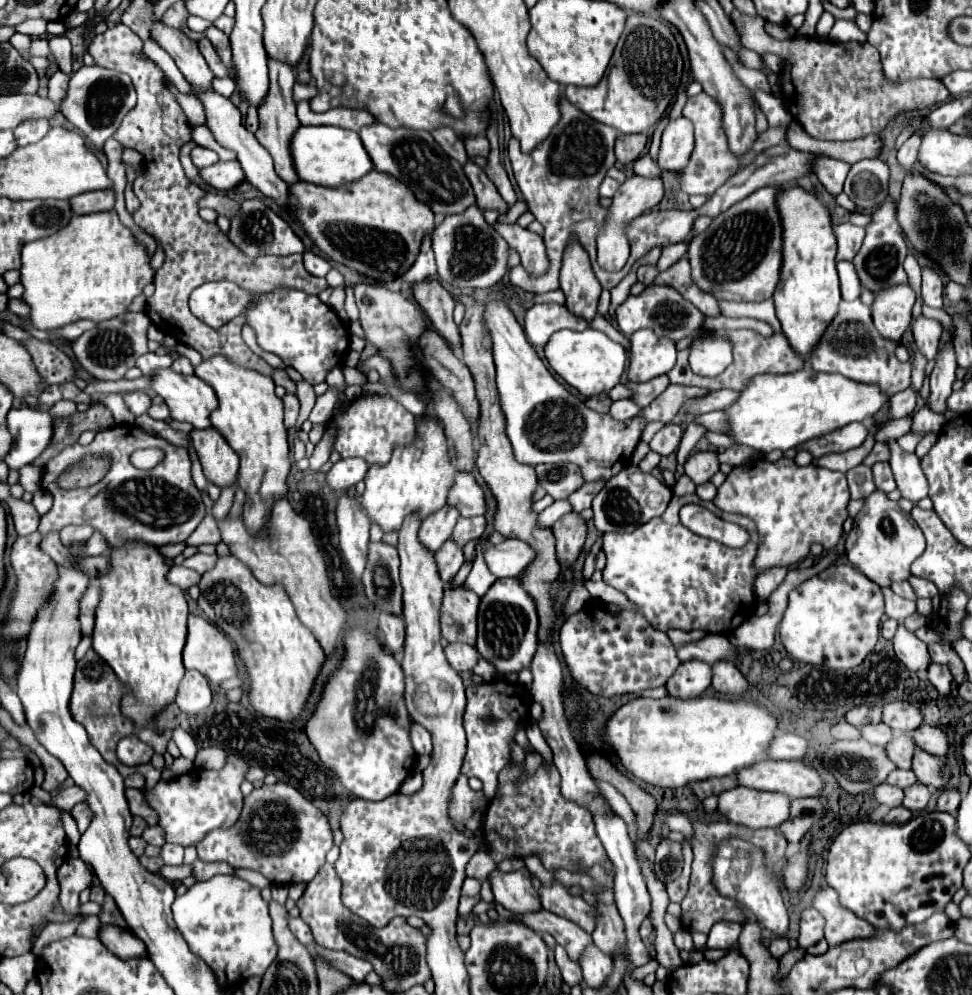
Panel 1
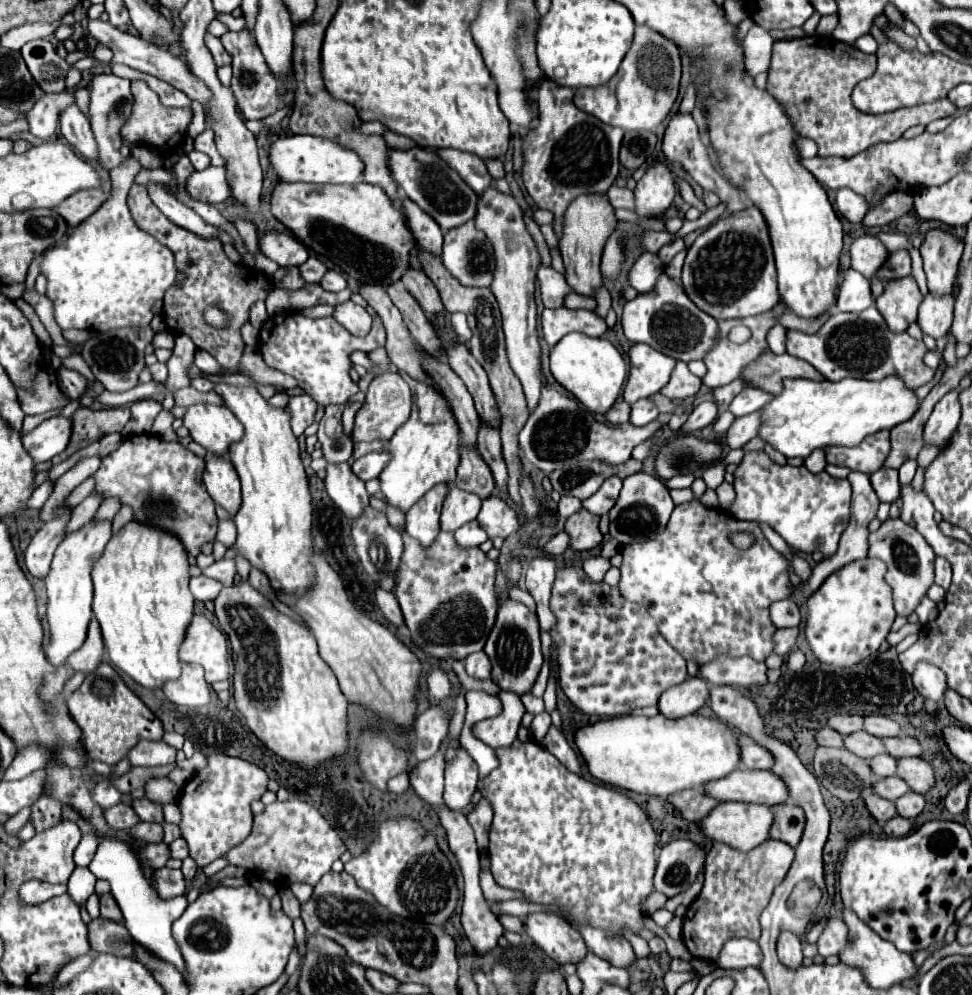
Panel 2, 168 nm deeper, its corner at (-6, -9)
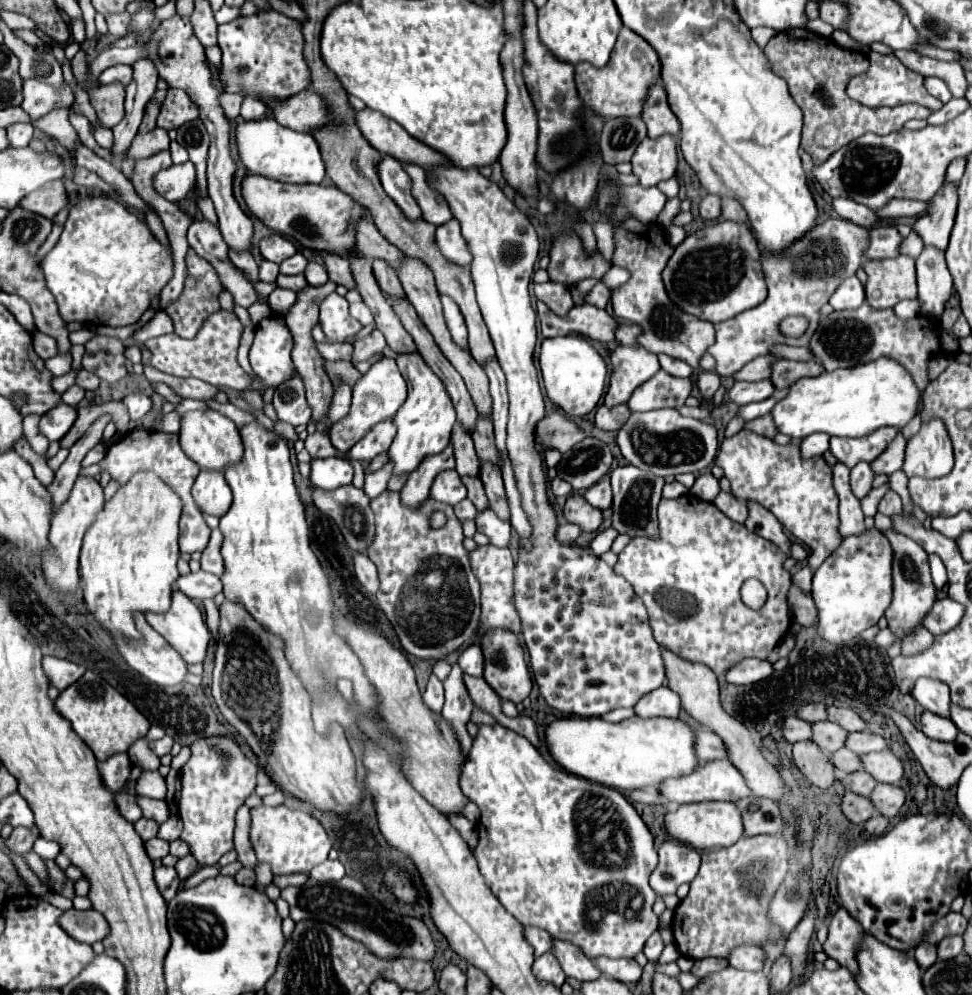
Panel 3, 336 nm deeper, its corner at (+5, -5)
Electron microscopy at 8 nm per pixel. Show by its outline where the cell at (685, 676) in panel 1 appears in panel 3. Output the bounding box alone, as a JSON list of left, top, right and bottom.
[633,686,681,718]

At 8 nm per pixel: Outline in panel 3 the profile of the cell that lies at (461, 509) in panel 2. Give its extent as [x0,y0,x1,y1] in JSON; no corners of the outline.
[431,470,467,506]

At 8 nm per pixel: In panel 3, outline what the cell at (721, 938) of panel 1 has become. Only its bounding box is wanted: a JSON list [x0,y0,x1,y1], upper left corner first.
[729,946,765,972]

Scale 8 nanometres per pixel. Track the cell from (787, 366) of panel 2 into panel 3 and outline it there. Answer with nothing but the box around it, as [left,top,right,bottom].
[771,360,823,388]

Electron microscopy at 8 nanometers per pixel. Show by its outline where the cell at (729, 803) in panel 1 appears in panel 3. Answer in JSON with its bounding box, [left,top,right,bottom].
[665,802,743,850]

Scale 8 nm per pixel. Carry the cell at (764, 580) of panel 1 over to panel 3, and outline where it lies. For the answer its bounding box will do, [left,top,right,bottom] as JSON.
[713,492,747,522]

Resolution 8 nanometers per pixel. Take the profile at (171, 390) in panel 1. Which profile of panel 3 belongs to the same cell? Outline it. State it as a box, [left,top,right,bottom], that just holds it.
[181,410,243,472]

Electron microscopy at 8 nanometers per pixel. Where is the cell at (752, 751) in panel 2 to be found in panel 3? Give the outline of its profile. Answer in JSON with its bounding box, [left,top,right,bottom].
[695,730,727,760]

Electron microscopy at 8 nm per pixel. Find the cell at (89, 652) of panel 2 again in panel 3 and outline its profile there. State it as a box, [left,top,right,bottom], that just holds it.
[43,656,85,692]

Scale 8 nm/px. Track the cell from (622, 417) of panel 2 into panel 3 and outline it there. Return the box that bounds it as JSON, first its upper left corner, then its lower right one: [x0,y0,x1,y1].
[595,404,631,430]

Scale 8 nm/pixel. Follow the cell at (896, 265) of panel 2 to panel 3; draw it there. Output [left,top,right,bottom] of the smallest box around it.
[901,232,923,258]

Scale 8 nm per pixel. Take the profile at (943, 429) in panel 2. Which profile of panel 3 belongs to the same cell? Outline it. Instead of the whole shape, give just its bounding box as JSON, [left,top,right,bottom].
[901,420,953,478]

